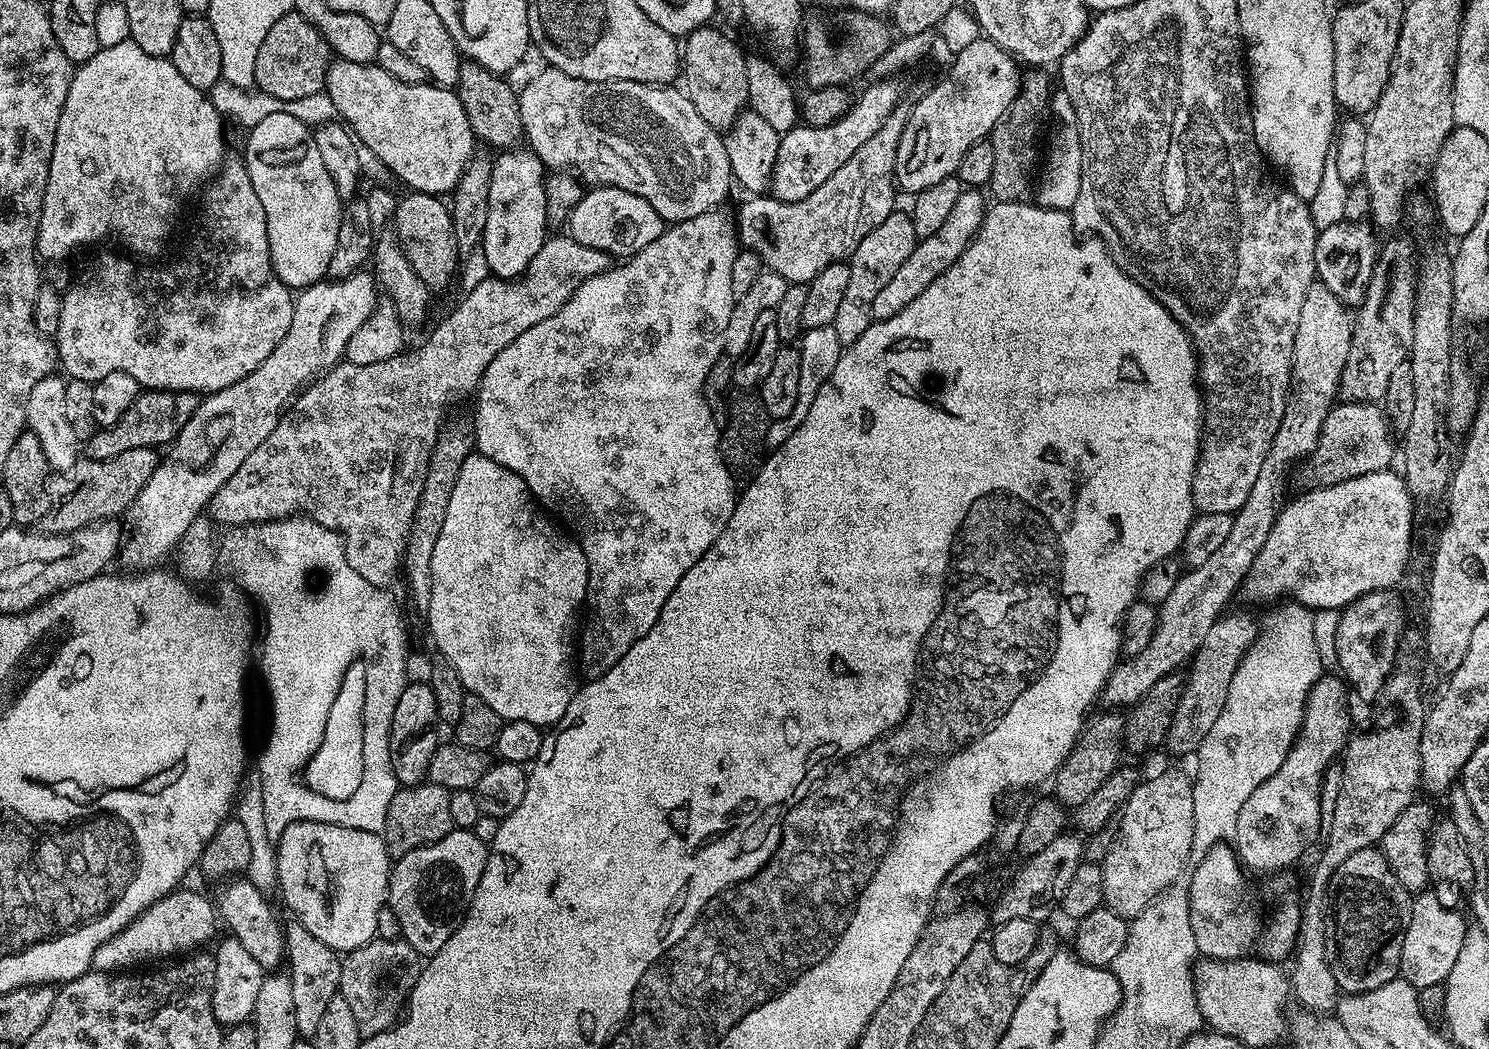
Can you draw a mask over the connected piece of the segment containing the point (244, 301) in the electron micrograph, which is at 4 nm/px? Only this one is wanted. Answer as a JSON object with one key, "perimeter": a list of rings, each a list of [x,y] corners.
{"perimeter":[[[225,159],[220,165],[219,172],[208,181],[203,189],[200,200],[200,217],[196,220],[196,233],[188,244],[188,253],[181,260],[173,264],[164,264],[159,268],[156,262],[140,262],[135,264],[127,255],[115,256],[108,252],[100,256],[84,272],[84,277],[77,284],[72,284],[62,296],[62,319],[58,322],[58,330],[54,337],[58,364],[71,379],[95,382],[106,378],[106,374],[121,372],[130,374],[139,382],[141,389],[159,390],[162,392],[195,392],[197,394],[211,394],[218,390],[226,390],[226,386],[234,386],[246,374],[258,370],[266,358],[286,338],[286,330],[290,330],[290,318],[292,317],[292,305],[294,303],[293,293],[278,278],[278,274],[272,265],[270,258],[270,242],[266,234],[266,210],[262,210],[262,202],[258,202],[258,194],[254,194],[254,186],[250,182],[250,176],[246,170],[243,159]]]}

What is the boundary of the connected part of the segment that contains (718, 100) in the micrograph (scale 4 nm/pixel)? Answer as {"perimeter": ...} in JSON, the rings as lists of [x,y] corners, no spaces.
{"perimeter":[[[713,26],[694,29],[682,44],[682,88],[710,126],[727,130],[749,107],[746,52]]]}

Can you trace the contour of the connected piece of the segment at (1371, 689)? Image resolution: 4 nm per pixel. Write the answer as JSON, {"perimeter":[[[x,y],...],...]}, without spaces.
{"perimeter":[[[1396,590],[1367,592],[1339,615],[1336,636],[1339,671],[1355,695],[1357,692],[1362,699],[1375,701],[1377,692],[1388,681],[1396,663],[1402,633],[1406,628],[1404,604]]]}

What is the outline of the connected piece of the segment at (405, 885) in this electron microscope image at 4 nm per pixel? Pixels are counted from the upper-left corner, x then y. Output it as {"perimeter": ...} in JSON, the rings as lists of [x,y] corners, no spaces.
{"perimeter":[[[454,830],[438,842],[410,850],[391,865],[386,904],[397,915],[401,937],[421,957],[433,956],[442,950],[442,946],[446,946],[446,938],[450,938],[450,934],[454,934],[454,930],[458,930],[464,921],[468,904],[474,898],[474,890],[486,870],[489,851],[489,845],[483,844],[471,830]]]}

